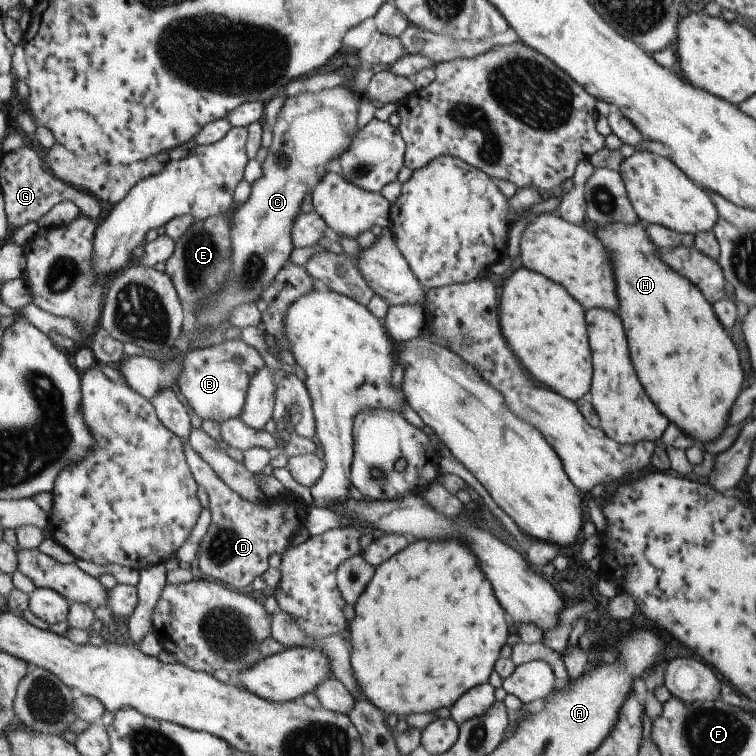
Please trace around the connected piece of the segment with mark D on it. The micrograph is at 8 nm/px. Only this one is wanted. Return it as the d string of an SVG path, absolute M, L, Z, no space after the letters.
M181 439L181 444L183 444L183 454L185 454L185 460L193 480L203 485L208 496L210 524L200 540L200 553L197 555L198 563L195 565L195 569L199 570L207 578L213 578L213 580L218 580L220 583L229 584L235 590L243 590L243 588L249 586L255 576L261 576L267 570L267 560L271 554L283 552L283 548L286 547L287 535L291 535L292 538L293 534L301 528L300 511L296 507L289 506L285 514L282 514L281 510L278 511L273 505L268 503L269 500L259 500L257 504L243 500L239 494L233 492L215 476L213 470L193 452L186 440Z

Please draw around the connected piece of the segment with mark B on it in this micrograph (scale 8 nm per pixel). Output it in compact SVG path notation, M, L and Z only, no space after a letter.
M223 338L219 344L201 347L185 354L176 385L187 408L201 420L225 422L241 414L249 380L261 366L264 366L263 358L257 354L255 348L243 343L241 339Z

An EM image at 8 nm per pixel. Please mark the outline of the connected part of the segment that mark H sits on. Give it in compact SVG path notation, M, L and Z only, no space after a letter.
M638 221L633 226L613 224L607 228L599 228L597 234L599 240L605 242L603 246L607 246L615 258L613 272L617 276L615 282L619 298L619 318L623 322L635 374L645 394L655 404L655 408L683 434L687 434L695 442L709 444L725 430L729 410L743 384L743 372L731 338L721 328L711 306L705 302L699 290L691 286L685 278L679 278L675 272L669 272L667 266L657 260L657 256L653 254L655 248L651 246L645 234L643 223Z

